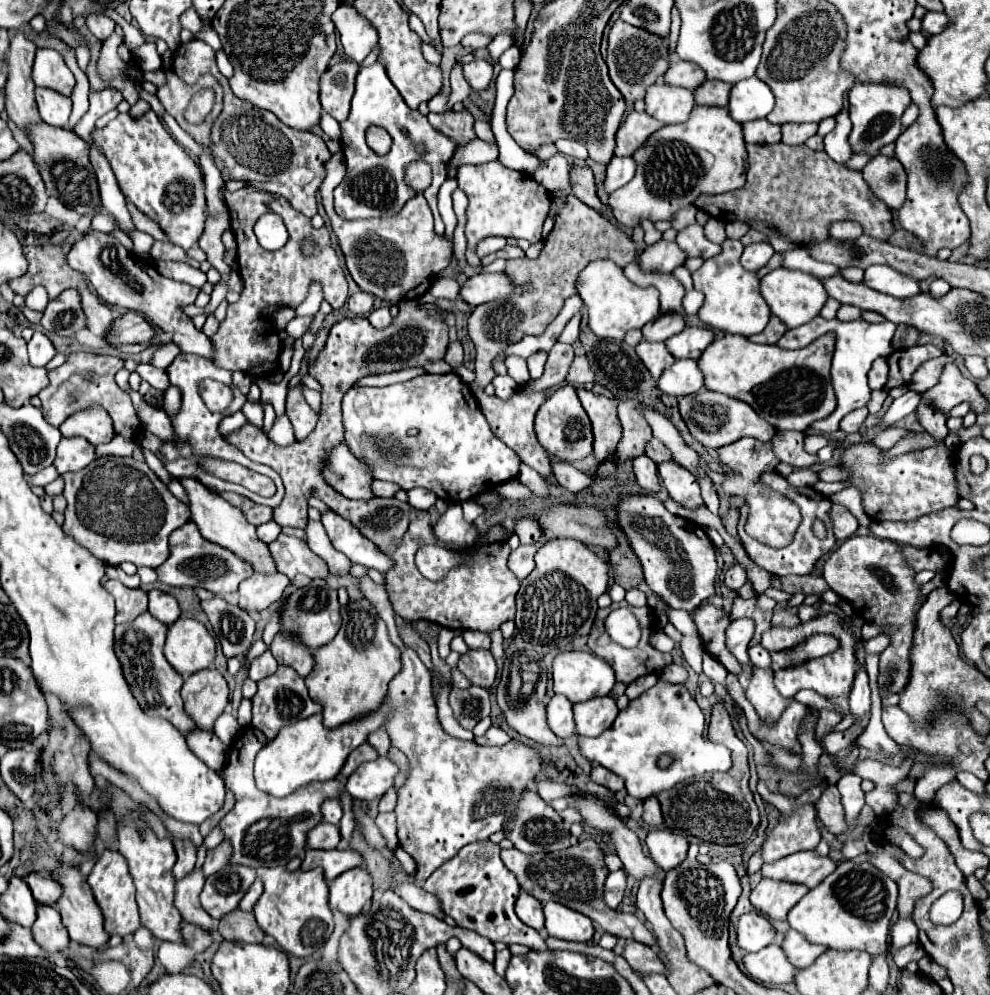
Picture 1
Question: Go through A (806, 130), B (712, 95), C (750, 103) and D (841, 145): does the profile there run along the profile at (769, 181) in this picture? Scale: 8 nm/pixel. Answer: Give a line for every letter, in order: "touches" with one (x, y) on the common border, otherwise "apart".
A: touches (793, 144)
B: apart
C: apart
D: touches (833, 159)

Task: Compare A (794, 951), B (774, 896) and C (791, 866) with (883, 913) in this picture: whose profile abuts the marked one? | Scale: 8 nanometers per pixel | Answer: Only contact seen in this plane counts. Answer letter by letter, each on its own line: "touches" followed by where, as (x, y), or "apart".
A: touches (808, 939)
B: touches (795, 904)
C: touches (825, 878)

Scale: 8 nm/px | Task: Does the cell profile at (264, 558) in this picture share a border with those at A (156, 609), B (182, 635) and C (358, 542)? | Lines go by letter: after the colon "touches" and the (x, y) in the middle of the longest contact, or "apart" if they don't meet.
A: apart
B: apart
C: apart

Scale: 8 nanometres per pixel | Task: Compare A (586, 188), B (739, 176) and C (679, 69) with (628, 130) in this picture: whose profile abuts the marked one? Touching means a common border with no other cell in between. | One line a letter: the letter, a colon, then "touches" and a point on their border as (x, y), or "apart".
A: apart
B: touches (647, 140)
C: apart

